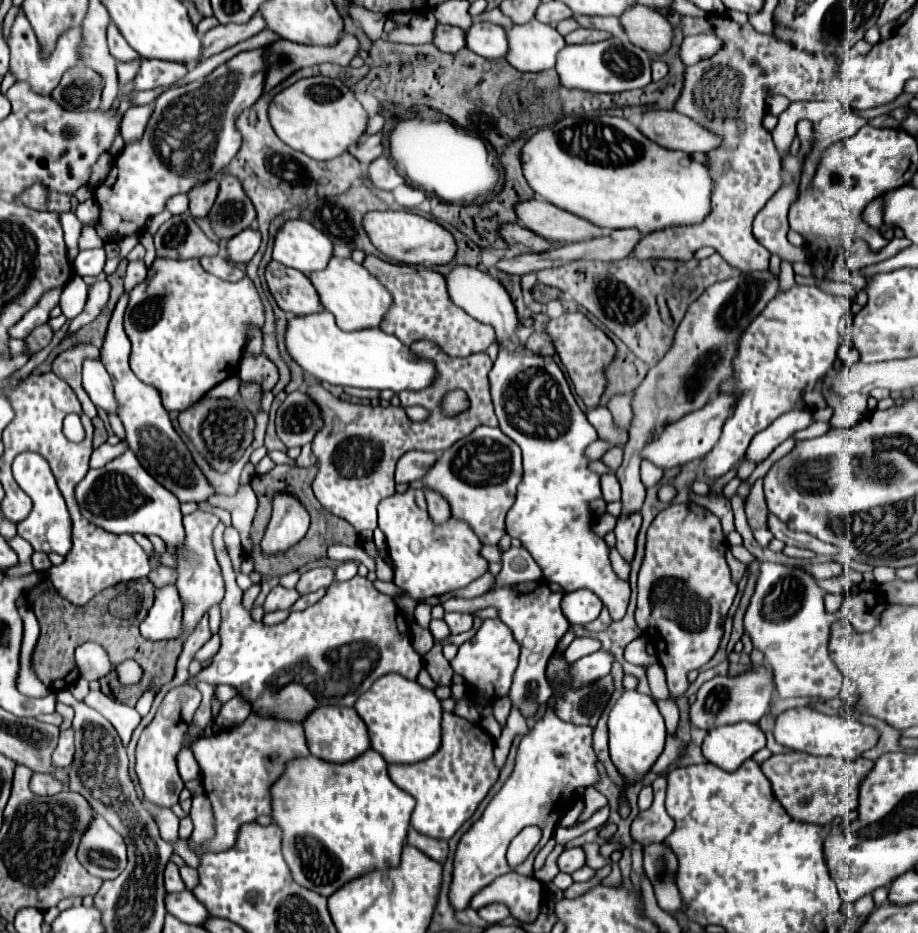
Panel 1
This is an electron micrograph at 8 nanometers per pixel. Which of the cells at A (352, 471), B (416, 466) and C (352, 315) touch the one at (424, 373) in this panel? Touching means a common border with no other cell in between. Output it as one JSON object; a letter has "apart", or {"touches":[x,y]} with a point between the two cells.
{"A":{"touches":[436,368]},"B":"apart","C":{"touches":[348,330]}}

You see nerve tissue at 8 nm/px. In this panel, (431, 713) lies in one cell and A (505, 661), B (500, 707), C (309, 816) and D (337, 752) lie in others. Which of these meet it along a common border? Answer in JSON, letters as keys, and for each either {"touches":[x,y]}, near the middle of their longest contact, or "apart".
{"A":"apart","B":"apart","C":{"touches":[380,756]},"D":{"touches":[365,725]}}

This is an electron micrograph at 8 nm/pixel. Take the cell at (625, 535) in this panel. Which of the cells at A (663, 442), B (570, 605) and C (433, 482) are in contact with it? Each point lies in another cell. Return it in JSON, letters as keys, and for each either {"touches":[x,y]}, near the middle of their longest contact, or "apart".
{"A":"apart","B":"apart","C":"apart"}

